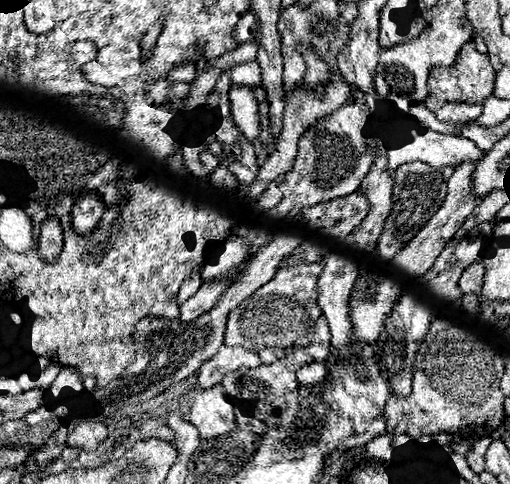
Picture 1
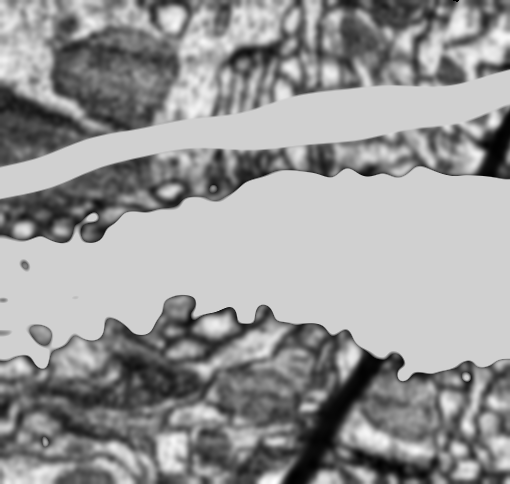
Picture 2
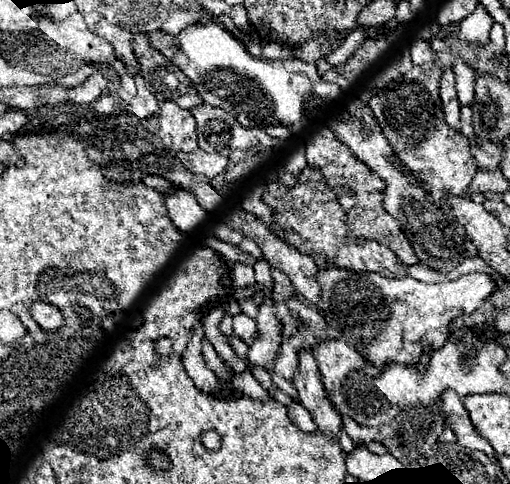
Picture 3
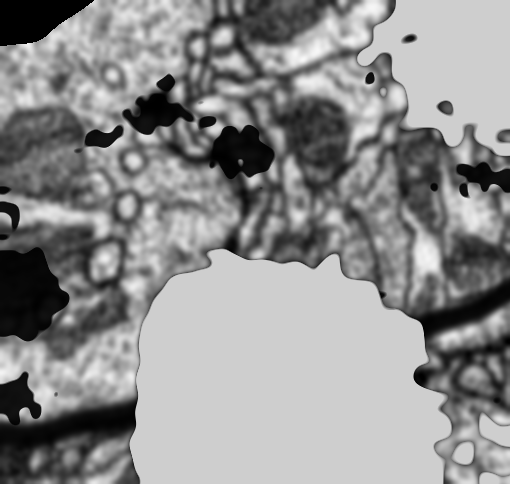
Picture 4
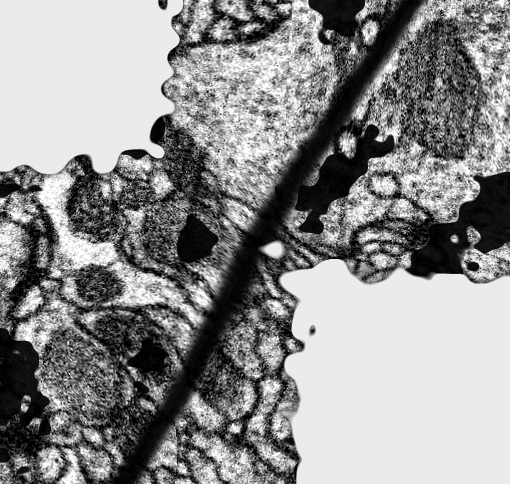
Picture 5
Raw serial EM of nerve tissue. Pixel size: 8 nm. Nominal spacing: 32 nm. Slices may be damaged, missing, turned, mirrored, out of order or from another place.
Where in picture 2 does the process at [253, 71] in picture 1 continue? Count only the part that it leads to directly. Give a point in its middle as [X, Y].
[293, 69]

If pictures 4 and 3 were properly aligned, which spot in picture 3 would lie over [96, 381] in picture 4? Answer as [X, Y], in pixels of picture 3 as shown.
[65, 233]

